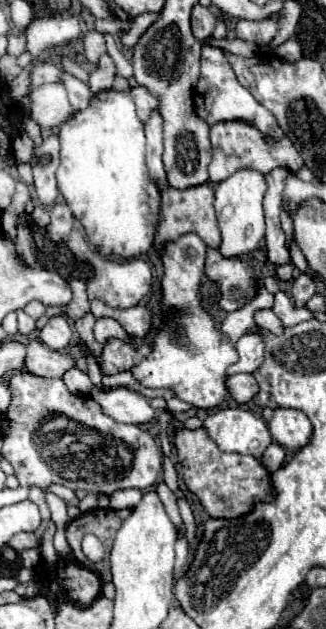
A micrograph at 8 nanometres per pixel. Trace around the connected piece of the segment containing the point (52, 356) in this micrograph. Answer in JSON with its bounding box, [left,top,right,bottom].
[25,339,73,377]

